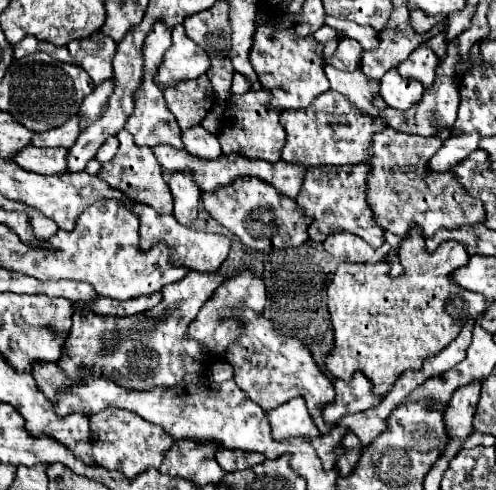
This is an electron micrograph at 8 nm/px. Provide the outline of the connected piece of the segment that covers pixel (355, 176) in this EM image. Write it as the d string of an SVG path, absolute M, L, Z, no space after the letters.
M340 165L340 167L316 167L308 169L308 177L304 179L304 189L298 195L298 205L304 213L314 219L310 229L312 241L324 241L328 235L334 233L354 233L362 237L368 245L378 249L384 243L384 229L372 221L372 211L368 209L364 197L368 165Z

